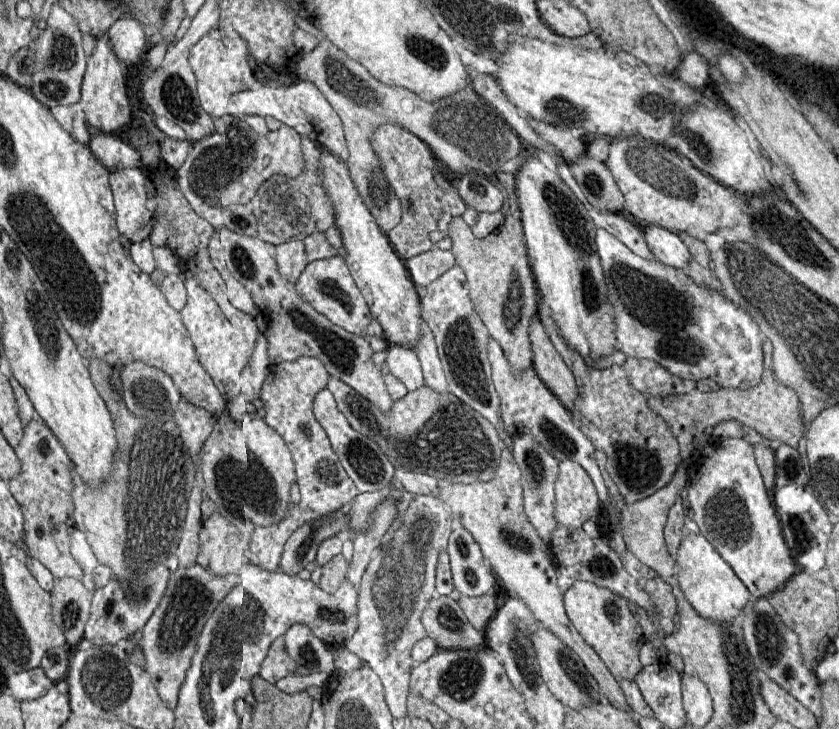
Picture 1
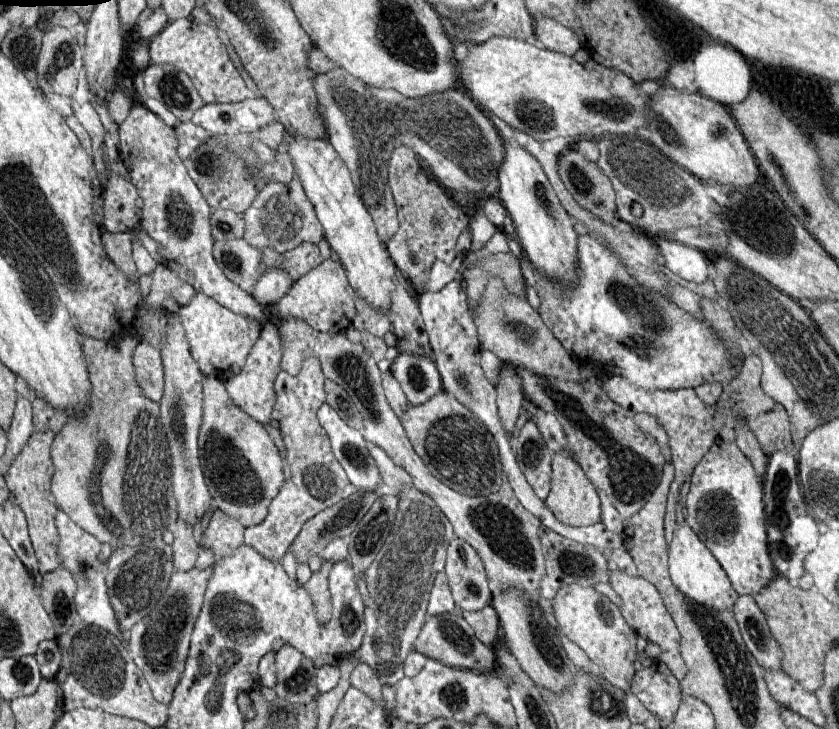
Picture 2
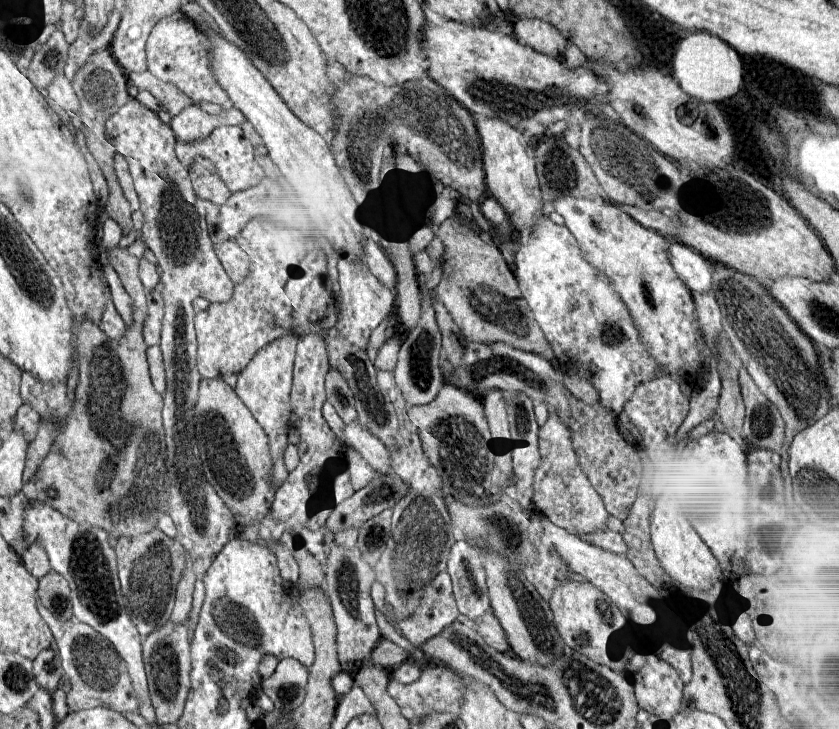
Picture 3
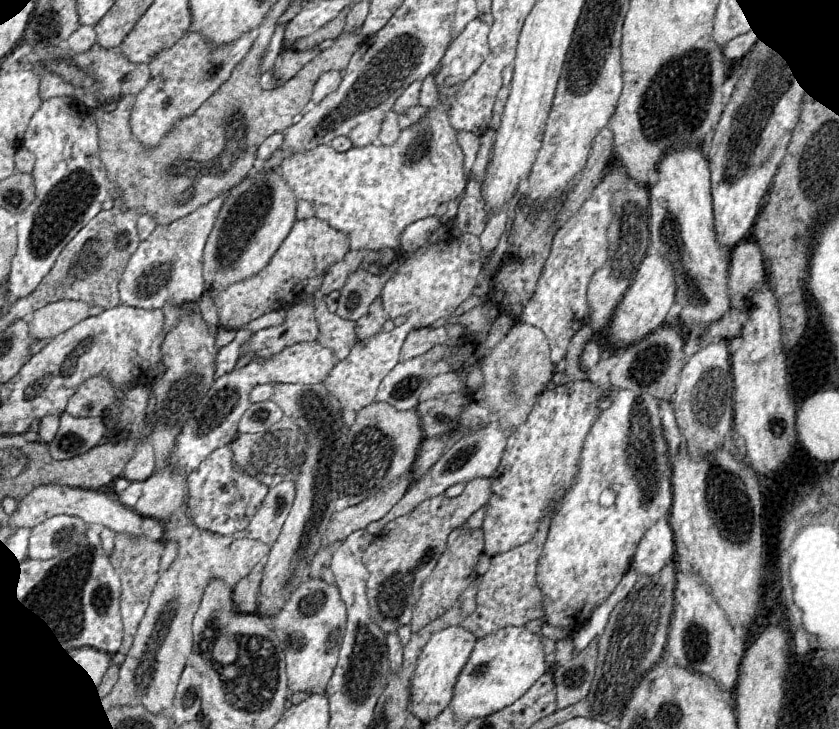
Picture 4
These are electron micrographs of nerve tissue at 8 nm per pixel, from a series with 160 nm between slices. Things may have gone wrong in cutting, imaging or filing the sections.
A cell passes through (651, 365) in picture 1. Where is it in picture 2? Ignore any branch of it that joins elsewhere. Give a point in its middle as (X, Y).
(691, 431)

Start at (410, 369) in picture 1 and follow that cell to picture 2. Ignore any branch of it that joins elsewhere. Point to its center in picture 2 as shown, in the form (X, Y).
(418, 376)

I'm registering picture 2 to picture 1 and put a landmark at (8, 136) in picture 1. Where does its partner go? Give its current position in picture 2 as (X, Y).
(8, 126)

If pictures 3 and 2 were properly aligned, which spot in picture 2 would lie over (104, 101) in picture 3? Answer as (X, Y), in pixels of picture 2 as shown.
(110, 106)

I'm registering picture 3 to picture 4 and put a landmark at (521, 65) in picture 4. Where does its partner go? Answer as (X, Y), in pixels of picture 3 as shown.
(232, 101)

